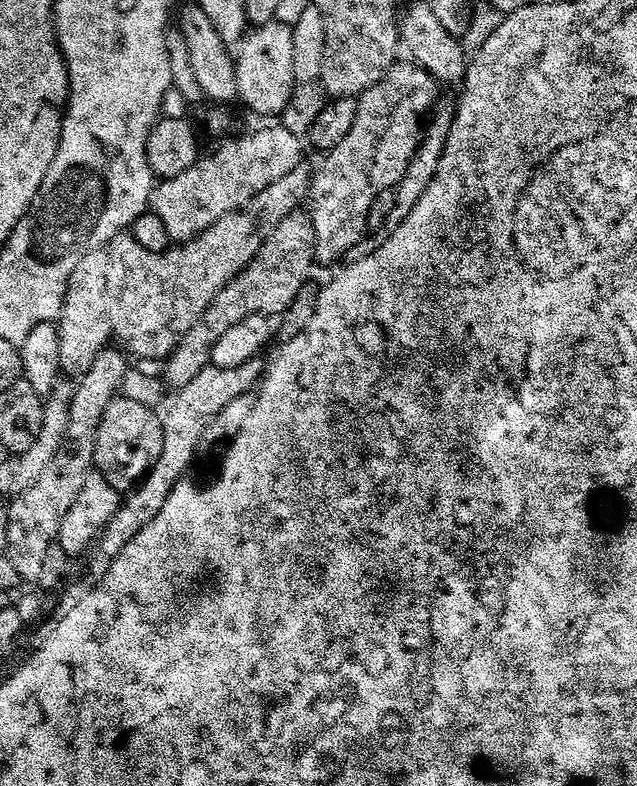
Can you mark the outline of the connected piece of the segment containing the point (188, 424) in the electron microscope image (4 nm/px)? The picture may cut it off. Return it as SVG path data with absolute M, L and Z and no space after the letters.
M256 357L242 366L201 365L195 371L197 373L179 390L166 414L163 413L162 449L149 469L152 478L176 478L179 481L183 479L186 468L194 458L194 452L197 453L199 449L203 429L227 402L257 385L266 370L265 361L262 361L261 357Z

